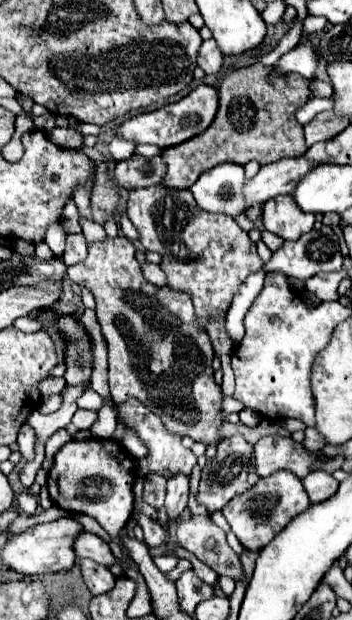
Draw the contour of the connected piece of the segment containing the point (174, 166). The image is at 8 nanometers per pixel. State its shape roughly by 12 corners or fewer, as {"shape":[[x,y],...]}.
{"shape":[[228,74],[210,128],[162,152],[164,186],[306,152],[312,80]]}

